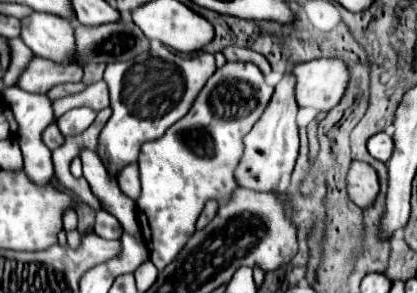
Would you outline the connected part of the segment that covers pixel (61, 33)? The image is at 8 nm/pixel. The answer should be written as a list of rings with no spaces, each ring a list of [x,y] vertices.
[[[31,12],[21,18],[21,40],[41,58],[67,64],[73,56],[73,30],[69,20]]]

